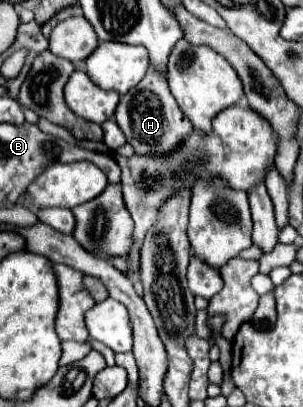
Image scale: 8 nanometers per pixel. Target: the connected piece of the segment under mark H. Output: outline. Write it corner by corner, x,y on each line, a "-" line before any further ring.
153,64
149,66
145,78
125,96
121,96
121,102
115,110
115,120
123,130
127,142
135,148
135,152
145,154
169,152
169,148
175,148
177,142
187,136
189,128
193,128
189,118
181,112
177,100
173,98
167,78

